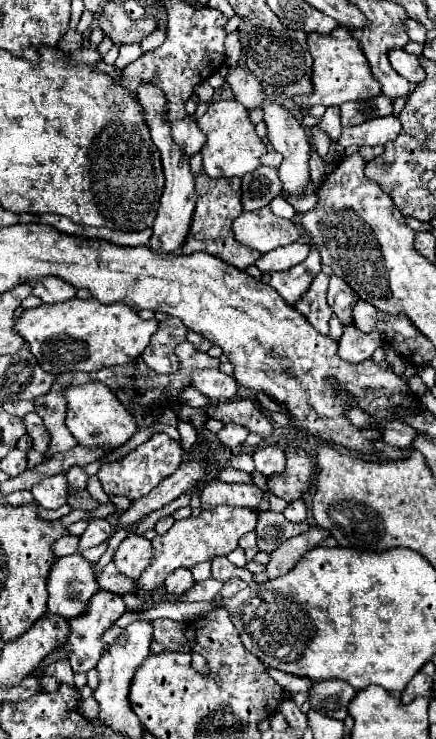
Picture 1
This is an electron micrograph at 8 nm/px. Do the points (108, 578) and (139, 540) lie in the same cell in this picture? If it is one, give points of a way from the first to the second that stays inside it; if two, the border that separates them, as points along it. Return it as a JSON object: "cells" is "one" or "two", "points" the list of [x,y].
{"cells":"two","points":[[111,561],[117,566],[117,569],[121,573],[123,573],[123,575],[126,575],[128,578],[131,578],[133,579],[133,581],[136,581]]}

